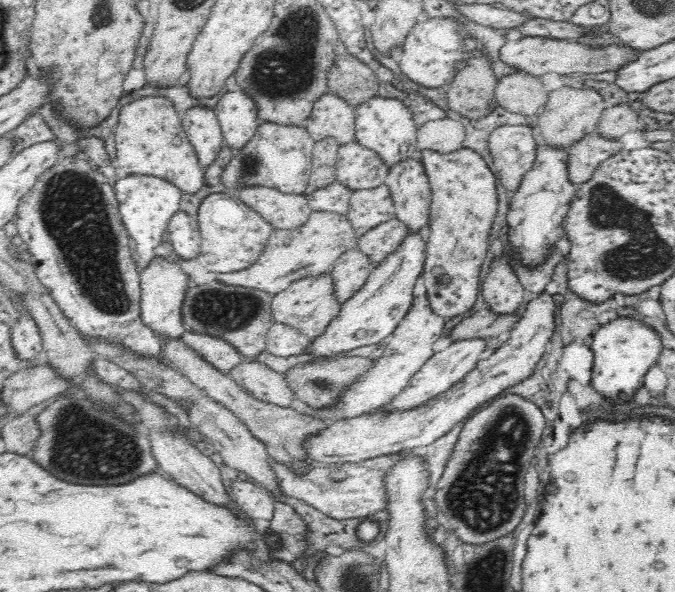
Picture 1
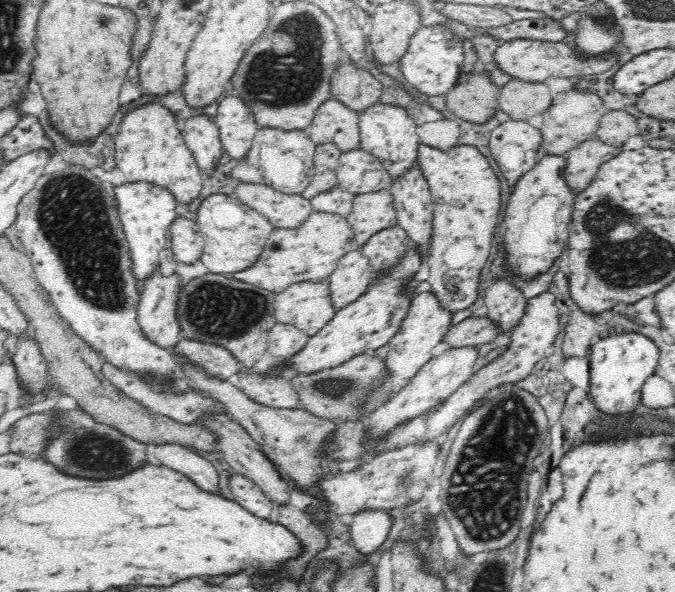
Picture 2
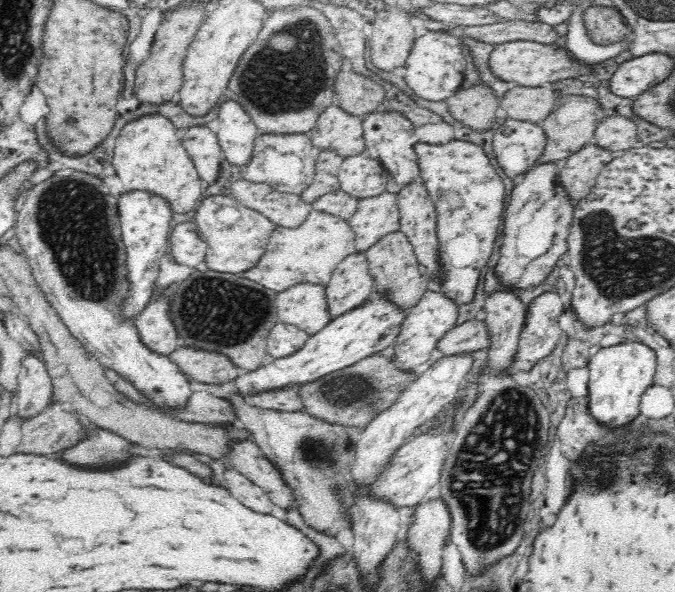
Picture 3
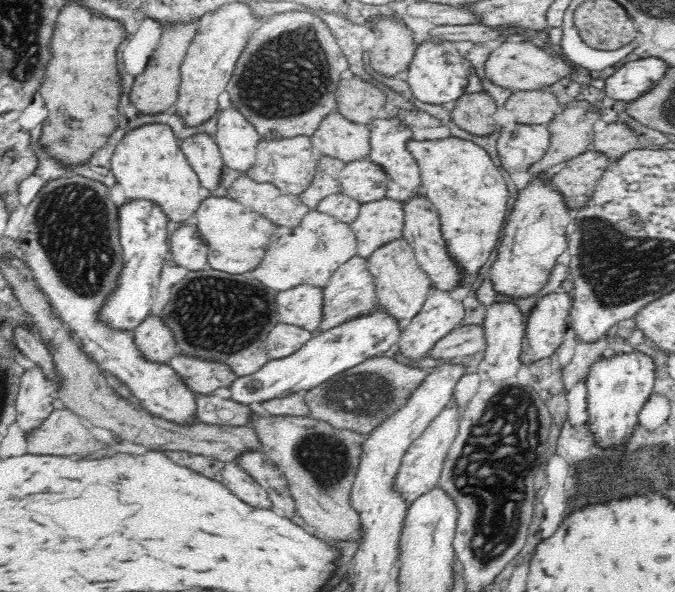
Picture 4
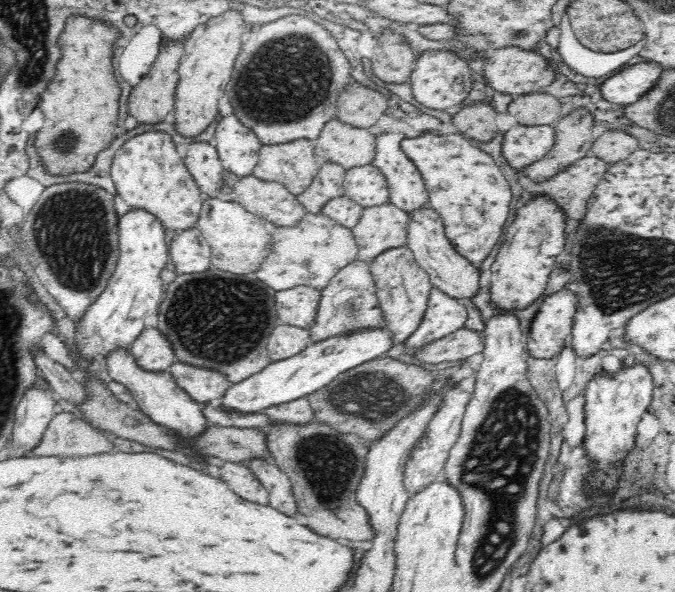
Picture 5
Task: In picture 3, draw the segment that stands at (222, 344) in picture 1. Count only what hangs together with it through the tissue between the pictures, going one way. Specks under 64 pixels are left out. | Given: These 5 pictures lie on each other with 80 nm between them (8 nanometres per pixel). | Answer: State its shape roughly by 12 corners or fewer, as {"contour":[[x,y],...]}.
{"contour":[[179,345],[169,357],[186,376],[222,384],[241,373],[228,354]]}

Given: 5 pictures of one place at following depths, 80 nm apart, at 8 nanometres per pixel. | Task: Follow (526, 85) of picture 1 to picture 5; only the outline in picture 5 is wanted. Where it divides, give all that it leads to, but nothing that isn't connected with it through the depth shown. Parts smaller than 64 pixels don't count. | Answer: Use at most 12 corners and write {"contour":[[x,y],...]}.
{"contour":[[545,92],[516,95],[507,111],[524,126],[552,125],[560,102]]}

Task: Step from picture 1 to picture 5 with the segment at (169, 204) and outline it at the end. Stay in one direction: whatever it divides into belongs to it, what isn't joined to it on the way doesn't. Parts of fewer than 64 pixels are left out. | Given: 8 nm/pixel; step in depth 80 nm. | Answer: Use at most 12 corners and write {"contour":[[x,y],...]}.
{"contour":[[119,217],[119,259],[77,324],[86,362],[131,346],[163,301],[165,226]]}

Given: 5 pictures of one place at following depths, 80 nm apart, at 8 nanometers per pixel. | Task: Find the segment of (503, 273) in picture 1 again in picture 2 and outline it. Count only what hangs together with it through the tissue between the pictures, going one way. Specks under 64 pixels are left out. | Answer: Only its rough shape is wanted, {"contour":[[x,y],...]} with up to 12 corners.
{"contour":[[507,277],[484,290],[490,320],[508,332],[528,299]]}

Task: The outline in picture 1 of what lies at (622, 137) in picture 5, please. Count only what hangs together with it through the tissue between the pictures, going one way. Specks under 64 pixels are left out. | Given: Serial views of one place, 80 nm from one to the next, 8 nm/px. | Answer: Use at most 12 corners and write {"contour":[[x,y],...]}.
{"contour":[[626,103],[607,105],[597,132],[618,140],[640,131],[638,113]]}

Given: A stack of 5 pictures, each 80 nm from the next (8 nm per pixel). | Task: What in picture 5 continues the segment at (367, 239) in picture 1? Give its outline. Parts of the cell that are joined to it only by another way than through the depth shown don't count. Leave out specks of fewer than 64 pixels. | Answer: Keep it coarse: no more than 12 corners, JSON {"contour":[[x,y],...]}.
{"contour":[[407,245],[370,260],[386,325],[403,343],[433,289]]}

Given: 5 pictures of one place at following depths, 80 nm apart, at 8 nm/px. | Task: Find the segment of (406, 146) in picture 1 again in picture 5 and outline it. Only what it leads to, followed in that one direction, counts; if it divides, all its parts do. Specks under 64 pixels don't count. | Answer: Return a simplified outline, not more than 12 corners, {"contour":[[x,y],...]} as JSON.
{"contour":[[406,135],[374,136],[372,163],[391,203],[408,213],[429,200],[421,172],[402,150]]}

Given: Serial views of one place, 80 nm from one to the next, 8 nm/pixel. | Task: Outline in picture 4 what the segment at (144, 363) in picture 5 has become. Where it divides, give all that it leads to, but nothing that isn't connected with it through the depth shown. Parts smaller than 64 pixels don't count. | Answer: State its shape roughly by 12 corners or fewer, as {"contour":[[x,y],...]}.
{"contour":[[150,312],[134,342],[154,362],[170,364],[178,353],[161,313]]}

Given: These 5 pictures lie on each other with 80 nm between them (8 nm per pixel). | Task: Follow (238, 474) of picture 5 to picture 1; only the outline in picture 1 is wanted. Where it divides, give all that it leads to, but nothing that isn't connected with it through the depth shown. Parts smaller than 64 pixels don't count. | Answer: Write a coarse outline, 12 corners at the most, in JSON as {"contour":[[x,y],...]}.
{"contour":[[244,480],[230,494],[250,518],[273,520],[268,489]]}

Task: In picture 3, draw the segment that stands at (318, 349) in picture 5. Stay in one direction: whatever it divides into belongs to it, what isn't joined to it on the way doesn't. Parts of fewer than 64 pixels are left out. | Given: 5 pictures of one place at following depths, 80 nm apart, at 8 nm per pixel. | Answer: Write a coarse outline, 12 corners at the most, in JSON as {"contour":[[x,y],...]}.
{"contour":[[375,290],[294,354],[240,373],[245,396],[306,384],[394,344],[408,310]]}

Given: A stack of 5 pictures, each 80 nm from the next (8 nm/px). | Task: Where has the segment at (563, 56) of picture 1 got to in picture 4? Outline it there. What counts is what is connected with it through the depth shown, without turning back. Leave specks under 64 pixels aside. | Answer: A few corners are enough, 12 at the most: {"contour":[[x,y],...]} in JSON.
{"contour":[[531,41],[495,44],[485,75],[502,88],[545,89],[577,67]]}

